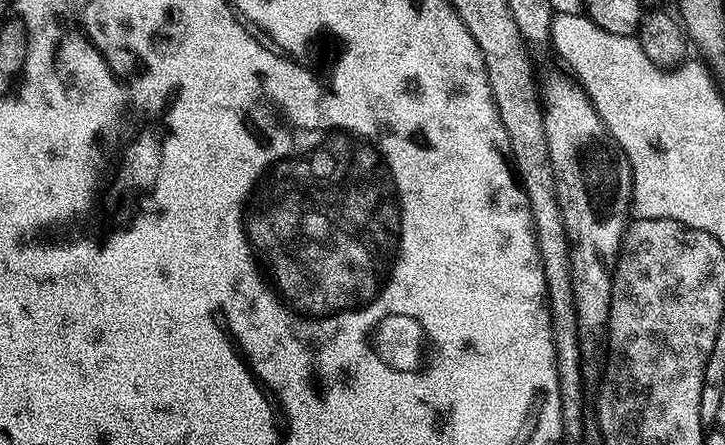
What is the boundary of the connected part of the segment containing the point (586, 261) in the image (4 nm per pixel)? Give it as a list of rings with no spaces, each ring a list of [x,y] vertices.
[[[567,71],[543,73],[538,84],[544,110],[546,146],[554,166],[562,226],[568,235],[574,310],[578,318],[580,350],[585,357],[605,351],[610,318],[612,269],[624,230],[630,223],[632,171],[626,154],[602,122],[584,87]]]

